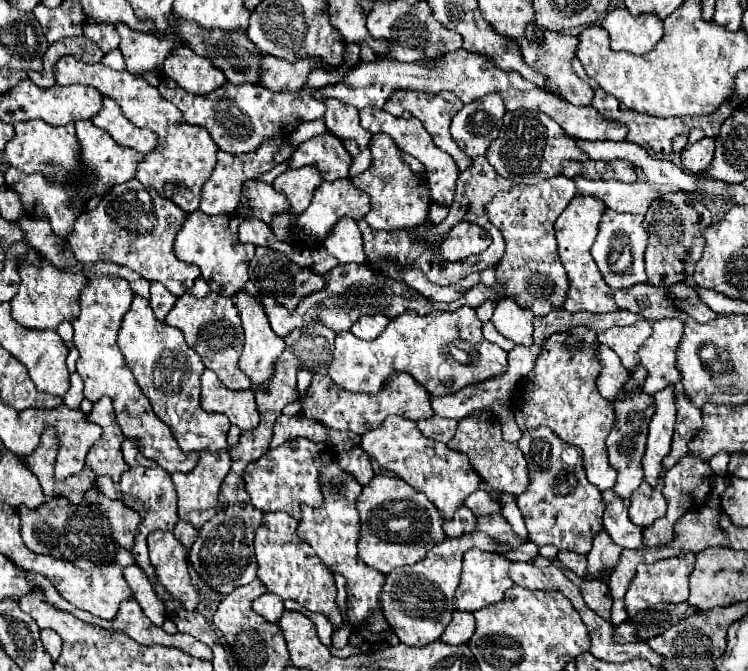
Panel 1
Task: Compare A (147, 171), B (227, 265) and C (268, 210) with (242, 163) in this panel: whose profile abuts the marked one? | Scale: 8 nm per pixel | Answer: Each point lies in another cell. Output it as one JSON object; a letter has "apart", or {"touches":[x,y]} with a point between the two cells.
{"A":{"touches":[207,179]},"B":{"touches":[214,215]},"C":{"touches":[241,190]}}

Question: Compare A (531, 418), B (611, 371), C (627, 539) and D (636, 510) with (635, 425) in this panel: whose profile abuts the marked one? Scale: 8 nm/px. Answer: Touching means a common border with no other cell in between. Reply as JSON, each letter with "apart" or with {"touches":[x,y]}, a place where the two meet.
{"A":{"touches":[606,447]},"B":{"touches":[623,388]},"C":{"touches":[618,495]},"D":{"touches":[635,488]}}

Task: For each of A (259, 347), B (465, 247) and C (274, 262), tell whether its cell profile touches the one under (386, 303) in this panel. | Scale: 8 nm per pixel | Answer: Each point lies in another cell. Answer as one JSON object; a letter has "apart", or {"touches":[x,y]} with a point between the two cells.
{"A":{"touches":[267,318]},"B":"apart","C":{"touches":[300,299]}}

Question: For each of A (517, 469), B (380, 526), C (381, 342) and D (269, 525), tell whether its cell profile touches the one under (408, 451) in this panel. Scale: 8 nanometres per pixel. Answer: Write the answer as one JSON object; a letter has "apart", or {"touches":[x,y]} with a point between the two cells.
{"A":{"touches":[468,460]},"B":{"touches":[423,493]},"C":"apart","D":"apart"}

